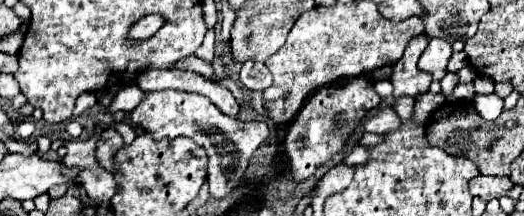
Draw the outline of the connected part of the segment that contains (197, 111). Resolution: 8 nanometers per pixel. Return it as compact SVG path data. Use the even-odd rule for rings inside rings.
M152 91L146 93L142 103L128 113L128 117L140 125L144 131L152 133L156 139L164 137L178 137L182 133L184 137L190 137L194 143L202 145L208 153L208 183L210 183L210 195L216 199L224 199L234 187L242 183L246 165L254 151L262 145L262 141L268 137L270 129L264 121L240 121L236 117L230 117L222 113L208 97L198 93L186 93L186 91Z

